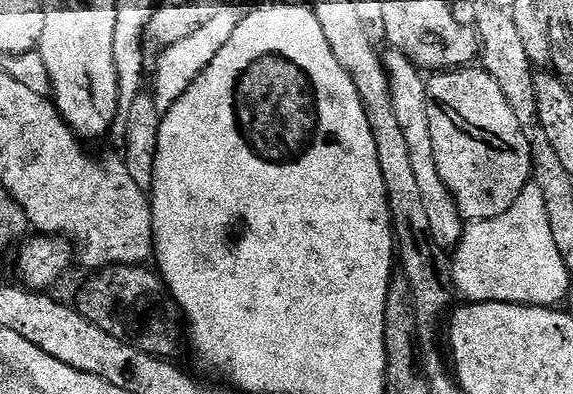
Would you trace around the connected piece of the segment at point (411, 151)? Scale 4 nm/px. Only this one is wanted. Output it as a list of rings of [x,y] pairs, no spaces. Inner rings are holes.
[[[390,47],[382,53],[382,67],[386,70],[386,85],[390,89],[392,108],[396,110],[396,120],[399,121],[401,129],[404,131],[404,140],[408,143],[408,156],[412,158],[412,171],[416,174],[416,188],[422,192],[422,201],[428,215],[432,239],[442,249],[452,251],[460,243],[464,222],[460,215],[460,207],[456,207],[456,199],[452,191],[444,184],[444,179],[440,179],[440,170],[436,167],[436,151],[432,151],[432,126],[428,124],[428,95],[426,94],[427,78],[423,70],[417,65],[413,65],[401,51]]]

